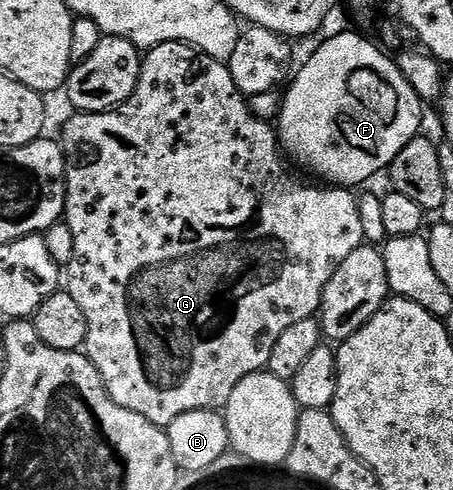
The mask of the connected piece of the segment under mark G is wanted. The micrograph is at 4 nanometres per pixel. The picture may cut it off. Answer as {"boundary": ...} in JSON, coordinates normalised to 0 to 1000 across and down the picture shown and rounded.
{"boundary":[[[391,84],[364,86],[327,104],[311,122],[307,165],[298,178],[298,190],[274,212],[247,220],[243,229],[177,229],[159,239],[159,245],[139,261],[139,278],[135,276],[139,310],[148,316],[150,329],[166,333],[168,327],[174,333],[168,343],[163,337],[148,345],[148,410],[139,422],[139,437],[152,469],[161,469],[161,535],[152,535],[143,543],[143,594],[161,608],[161,616],[170,616],[170,624],[179,624],[179,641],[188,641],[188,657],[192,659],[188,724],[199,731],[205,747],[223,763],[227,786],[234,788],[236,802],[245,806],[249,820],[258,820],[258,829],[276,829],[276,837],[294,837],[294,845],[311,845],[311,853],[329,853],[329,861],[340,865],[366,869],[382,861],[382,853],[426,837],[490,835],[499,827],[506,804],[514,804],[523,780],[532,780],[532,771],[587,753],[594,731],[603,722],[603,706],[611,706],[611,690],[620,682],[629,682],[629,673],[638,673],[638,665],[647,665],[647,657],[689,651],[702,639],[704,618],[713,614],[713,594],[726,567],[735,567],[744,543],[753,543],[753,535],[762,535],[762,527],[770,527],[770,518],[779,518],[779,510],[788,510],[804,496],[797,445],[790,441],[790,406],[775,404],[773,408],[766,402],[768,386],[757,380],[706,380],[702,373],[695,373],[698,378],[667,376],[664,369],[649,367],[634,353],[631,339],[625,337],[627,320],[620,316],[620,296],[609,263],[592,247],[556,233],[547,198],[528,188],[514,167],[514,153],[508,151],[503,133],[490,122],[472,122],[461,110],[439,106],[417,90]]]}

